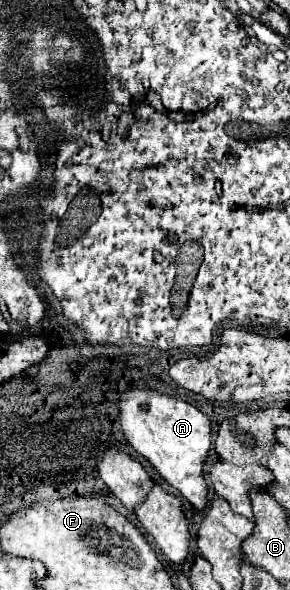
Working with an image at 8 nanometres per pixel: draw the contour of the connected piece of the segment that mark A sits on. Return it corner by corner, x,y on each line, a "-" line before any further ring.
126,388
120,392
118,416
128,444
140,456
144,456
160,472
160,476
172,488
176,488
196,510
204,510
208,502
208,486
204,480
202,464
212,442
208,416
176,396
138,388

